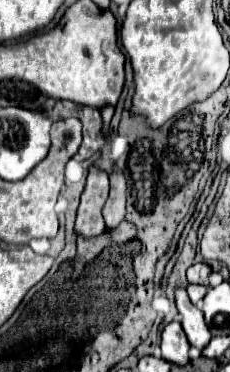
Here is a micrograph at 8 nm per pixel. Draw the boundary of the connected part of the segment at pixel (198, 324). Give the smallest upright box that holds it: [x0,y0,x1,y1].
[175,290,211,350]

